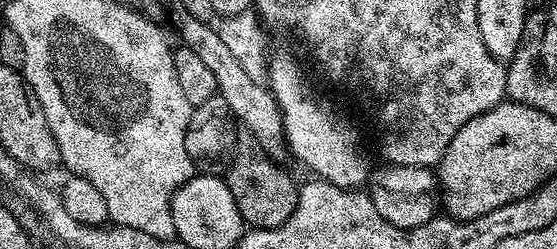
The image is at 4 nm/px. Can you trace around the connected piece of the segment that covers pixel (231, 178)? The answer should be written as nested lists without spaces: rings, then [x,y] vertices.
[[[238,125],[236,131],[237,148],[233,151],[224,179],[242,214],[244,225],[255,230],[279,228],[295,212],[298,183],[293,183],[292,176],[283,167],[273,163],[274,159],[261,147],[259,140],[255,140],[247,127]]]

